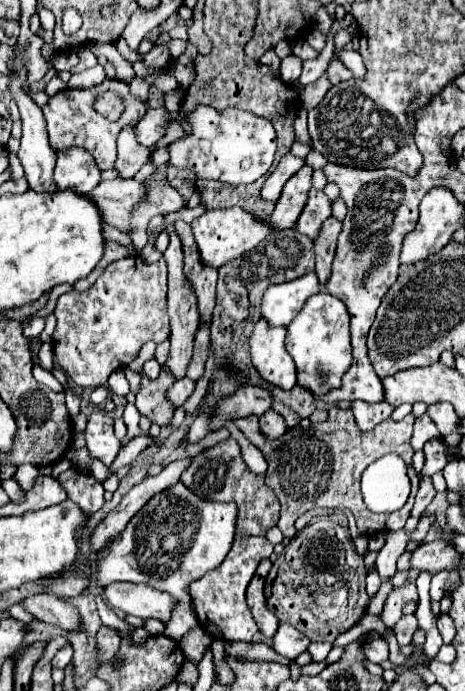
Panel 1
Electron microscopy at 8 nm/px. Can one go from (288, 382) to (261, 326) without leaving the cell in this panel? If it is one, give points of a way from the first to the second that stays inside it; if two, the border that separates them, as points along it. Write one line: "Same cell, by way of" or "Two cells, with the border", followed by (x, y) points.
Same cell, by way of (274, 355)

